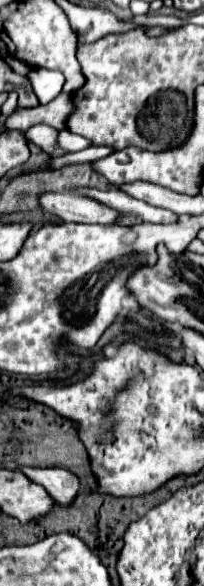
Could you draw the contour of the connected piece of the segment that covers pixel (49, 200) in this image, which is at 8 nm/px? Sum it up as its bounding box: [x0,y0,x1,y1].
[40,193,124,225]

